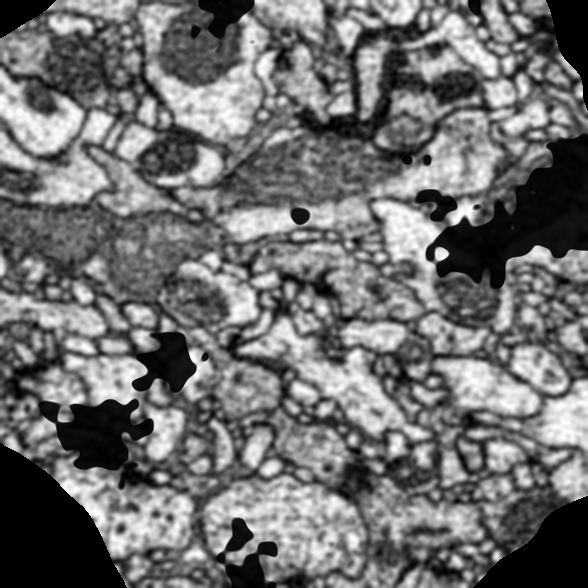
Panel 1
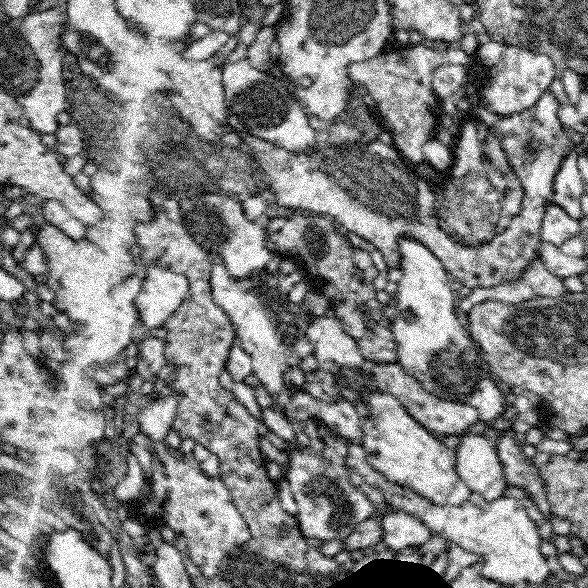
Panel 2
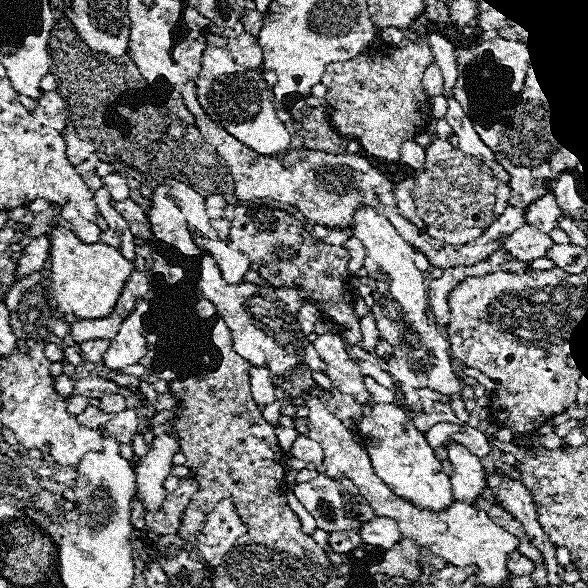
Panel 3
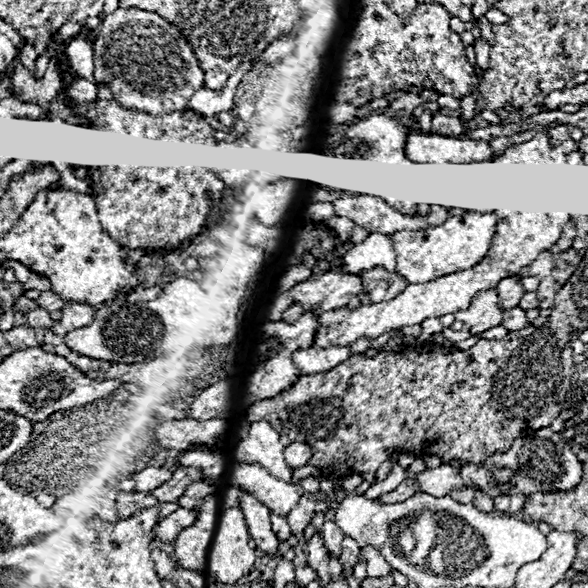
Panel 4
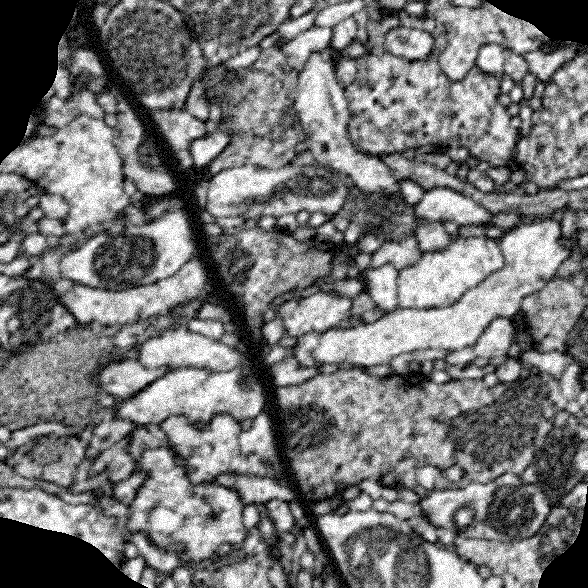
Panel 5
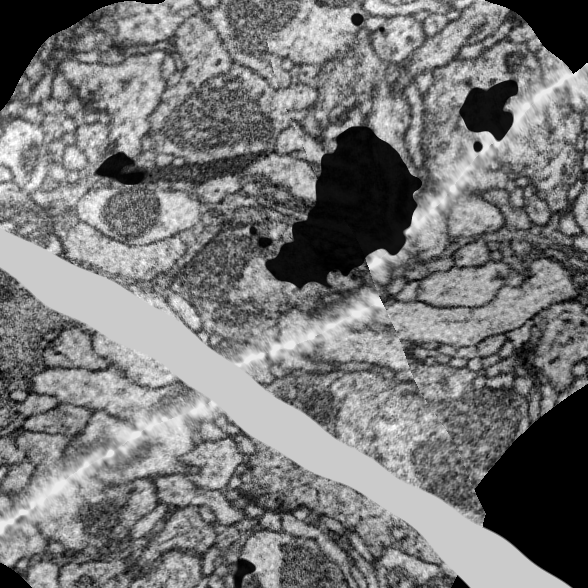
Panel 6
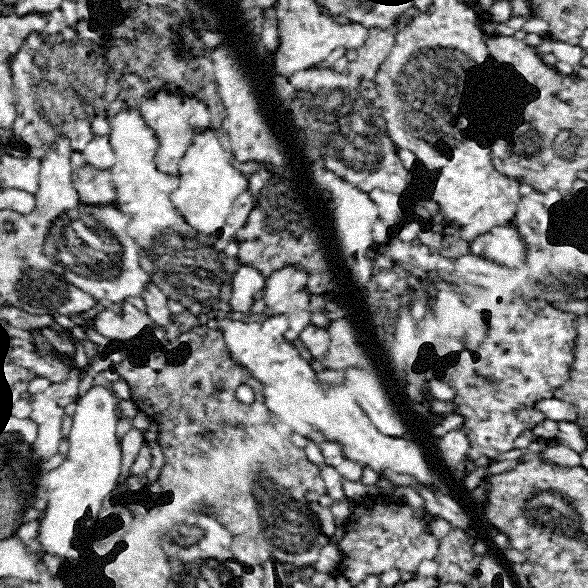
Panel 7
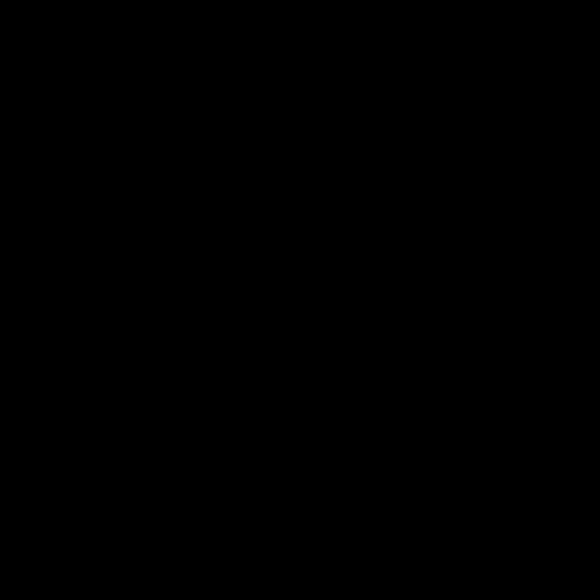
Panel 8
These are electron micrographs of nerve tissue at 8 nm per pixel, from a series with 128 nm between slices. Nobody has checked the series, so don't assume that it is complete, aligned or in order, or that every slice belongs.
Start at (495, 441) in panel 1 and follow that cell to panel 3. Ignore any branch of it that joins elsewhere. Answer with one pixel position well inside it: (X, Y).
(382, 533)

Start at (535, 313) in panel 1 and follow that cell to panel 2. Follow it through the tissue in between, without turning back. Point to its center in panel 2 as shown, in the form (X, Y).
(521, 472)

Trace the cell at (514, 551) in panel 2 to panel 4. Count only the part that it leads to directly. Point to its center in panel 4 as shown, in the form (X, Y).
(530, 221)

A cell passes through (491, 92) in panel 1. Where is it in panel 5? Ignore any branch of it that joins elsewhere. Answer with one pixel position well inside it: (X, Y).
(316, 39)

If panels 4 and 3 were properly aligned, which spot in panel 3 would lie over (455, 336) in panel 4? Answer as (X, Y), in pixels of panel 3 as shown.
(298, 482)

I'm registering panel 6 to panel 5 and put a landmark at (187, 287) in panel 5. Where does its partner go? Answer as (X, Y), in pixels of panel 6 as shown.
(174, 260)

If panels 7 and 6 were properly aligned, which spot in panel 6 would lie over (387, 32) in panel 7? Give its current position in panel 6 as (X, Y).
(185, 23)

